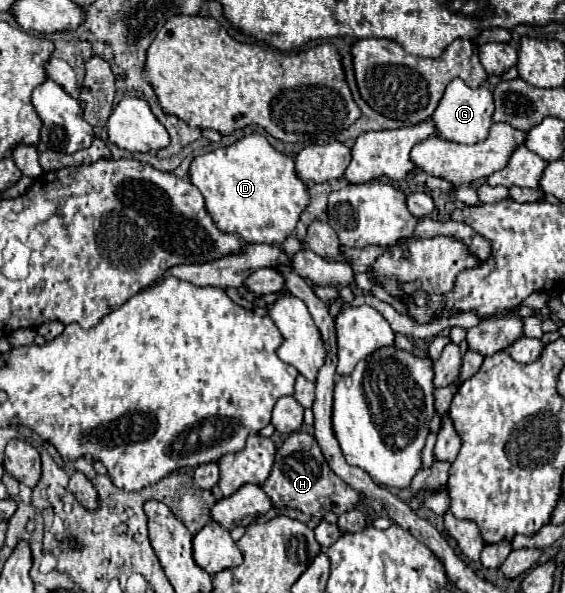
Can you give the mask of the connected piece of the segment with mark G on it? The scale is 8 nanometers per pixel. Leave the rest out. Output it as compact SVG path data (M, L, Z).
M460 78L452 80L434 110L430 122L436 126L436 132L440 138L456 144L474 144L482 142L486 138L490 126L492 126L492 114L494 114L494 100L490 94L490 88L478 86L478 88L468 88Z

